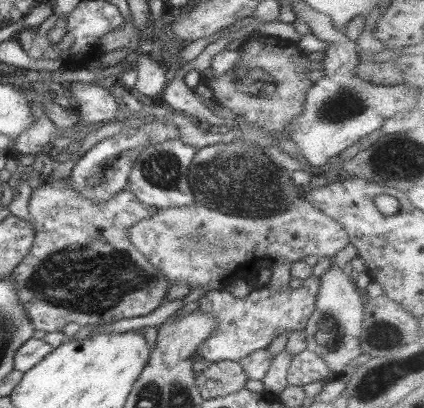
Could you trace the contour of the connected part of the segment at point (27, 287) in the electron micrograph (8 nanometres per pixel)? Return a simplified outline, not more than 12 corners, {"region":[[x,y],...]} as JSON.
{"region":[[124,187],[32,189],[10,274],[34,330],[146,316],[171,284],[127,238]]}

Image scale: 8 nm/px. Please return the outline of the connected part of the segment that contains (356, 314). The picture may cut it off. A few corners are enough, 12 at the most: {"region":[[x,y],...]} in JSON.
{"region":[[332,264],[302,330],[333,376],[361,354],[364,297]]}

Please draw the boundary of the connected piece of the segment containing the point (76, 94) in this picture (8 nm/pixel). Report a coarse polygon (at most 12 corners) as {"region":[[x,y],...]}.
{"region":[[73,81],[81,122],[117,120],[122,104],[99,84]]}

